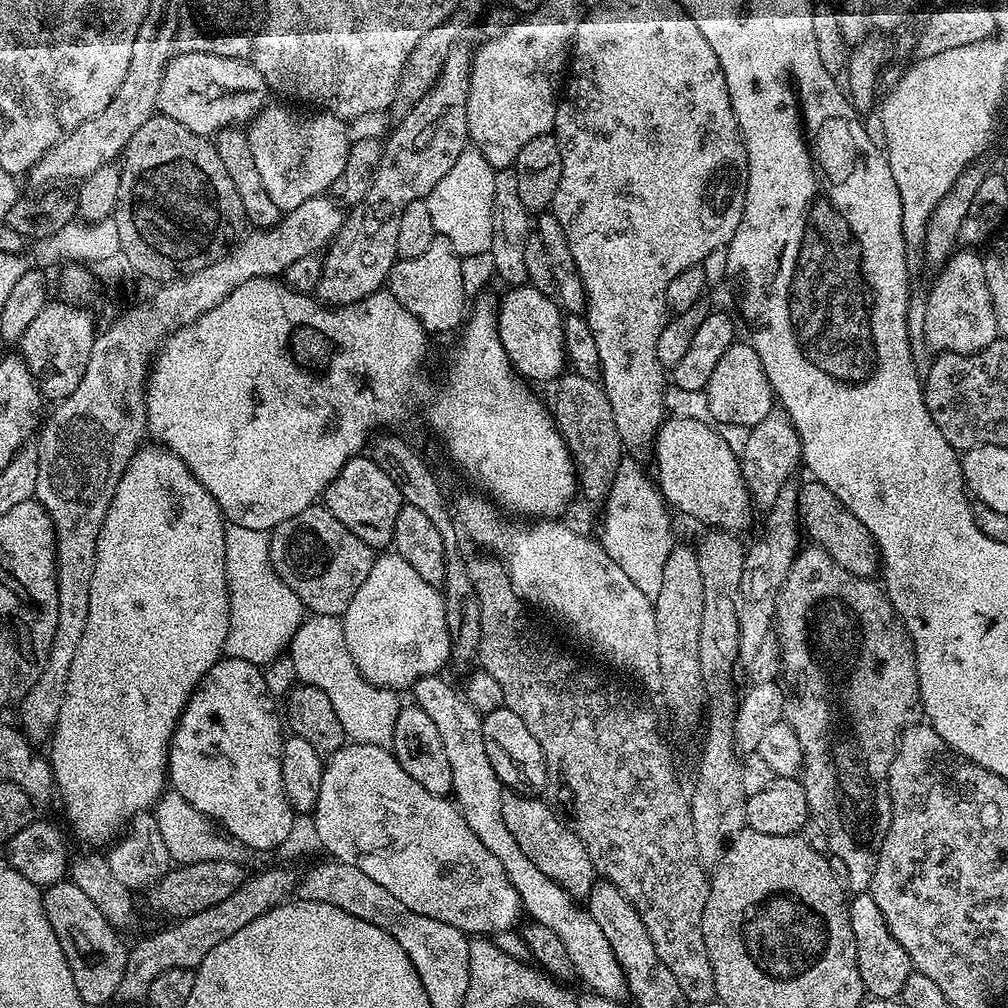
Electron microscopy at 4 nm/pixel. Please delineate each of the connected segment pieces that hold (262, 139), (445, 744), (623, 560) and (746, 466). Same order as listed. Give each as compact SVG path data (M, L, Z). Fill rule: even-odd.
M265 107L251 121L248 141L266 194L270 194L281 213L293 212L302 202L325 195L327 188L339 181L342 170L346 170L350 143L348 124L328 112L317 111L312 114L316 116L307 116L304 112L272 107Z
M440 674L422 677L410 688L410 694L416 699L413 700L415 707L421 708L426 714L426 718L430 718L430 722L434 722L434 726L438 726L438 738L442 738L442 750L446 750L446 762L450 762L451 795L458 805L460 813L466 818L470 830L474 830L474 834L478 834L482 846L486 846L486 850L490 850L490 854L494 854L494 858L498 858L498 862L502 862L502 870L506 870L506 878L510 878L510 886L514 886L514 890L518 892L521 909L527 915L529 912L532 915L529 917L535 923L546 926L549 930L554 930L554 934L558 934L558 938L562 938L562 943L566 945L566 950L570 953L570 962L574 962L576 967L579 983L584 983L585 989L602 997L608 997L612 1000L623 999L628 990L624 971L622 966L618 966L618 958L614 958L614 949L610 947L606 934L602 934L598 922L594 922L592 915L581 905L579 908L576 905L579 903L569 892L562 890L562 886L558 886L558 882L554 882L554 878L546 878L546 874L542 874L542 870L538 870L538 866L534 866L534 862L530 862L530 858L526 858L526 854L522 854L518 842L514 842L514 834L510 834L510 830L506 830L506 822L502 822L502 798L505 789L502 787L500 779L494 774L494 766L490 766L490 758L486 755L486 738L482 734L484 716L476 711L475 703L468 701L467 704L442 677L444 676Z
M625 455L620 461L618 474L608 491L608 499L602 505L604 521L600 524L598 539L606 554L614 558L618 566L622 566L630 582L634 582L642 594L655 598L662 587L662 566L666 566L666 558L674 546L672 522L657 485L649 473L647 476L640 469L639 462L632 456L635 455Z
M783 410L768 413L762 422L749 427L746 434L748 437L744 440L744 449L741 447L738 452L742 478L748 487L751 503L757 509L768 510L778 498L782 486L786 486L793 479L792 471L796 464L798 468L801 463L800 439Z

